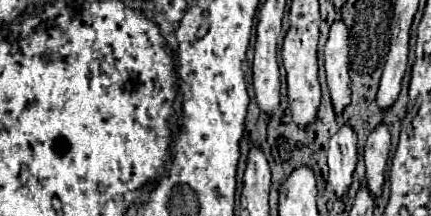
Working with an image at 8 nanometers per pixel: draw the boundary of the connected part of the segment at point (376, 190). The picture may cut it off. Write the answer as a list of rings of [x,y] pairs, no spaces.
[[[381,122],[365,142],[367,186],[373,196],[381,194],[381,184],[385,180],[385,168],[389,158],[389,146],[391,146],[391,134],[389,134],[389,128]]]

